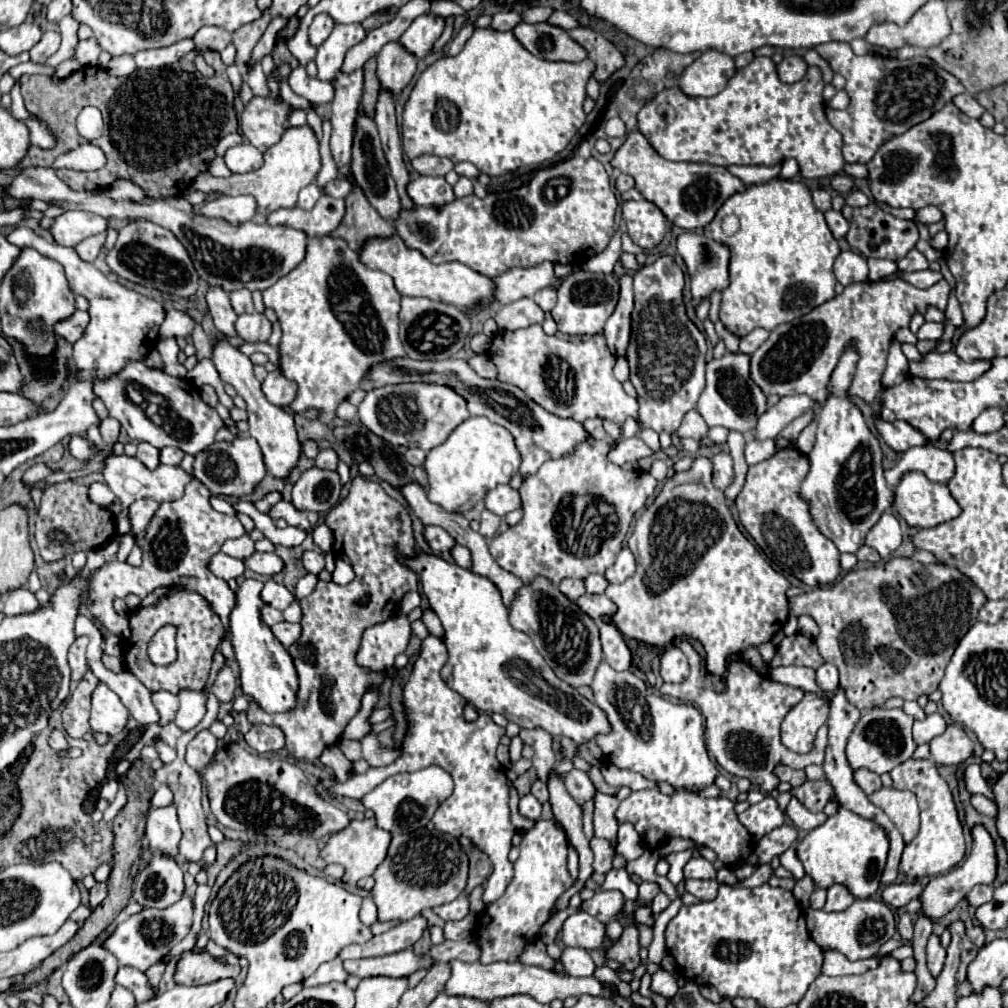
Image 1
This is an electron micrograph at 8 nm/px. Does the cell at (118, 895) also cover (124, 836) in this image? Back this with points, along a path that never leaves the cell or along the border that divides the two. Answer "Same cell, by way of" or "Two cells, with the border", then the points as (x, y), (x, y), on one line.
Same cell, by way of (125, 866)

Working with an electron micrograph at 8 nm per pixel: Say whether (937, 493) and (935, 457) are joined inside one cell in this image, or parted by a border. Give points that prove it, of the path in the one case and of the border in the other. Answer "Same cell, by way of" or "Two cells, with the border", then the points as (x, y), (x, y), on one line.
Two cells, with the border (894, 489), (899, 485), (902, 477), (907, 472), (916, 471), (923, 472), (933, 482), (948, 485)

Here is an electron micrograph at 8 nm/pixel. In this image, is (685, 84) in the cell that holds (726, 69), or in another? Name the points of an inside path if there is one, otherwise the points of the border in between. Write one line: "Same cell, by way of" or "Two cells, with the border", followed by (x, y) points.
Same cell, by way of (706, 66)

